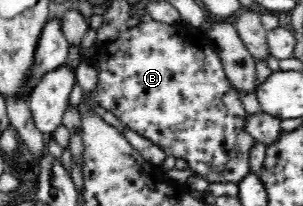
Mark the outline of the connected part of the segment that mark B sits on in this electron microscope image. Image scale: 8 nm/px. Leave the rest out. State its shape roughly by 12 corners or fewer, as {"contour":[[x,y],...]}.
{"contour":[[150,18],[97,42],[90,101],[207,183],[250,173],[215,53]]}

